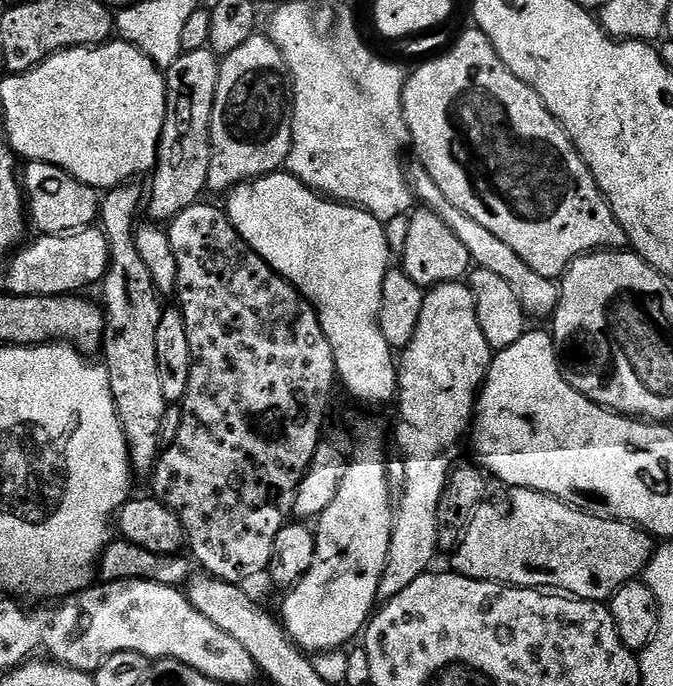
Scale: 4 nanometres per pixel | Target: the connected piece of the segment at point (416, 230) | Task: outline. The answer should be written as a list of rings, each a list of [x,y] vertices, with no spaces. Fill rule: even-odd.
[[[420,206],[411,213],[408,225],[410,234],[406,234],[406,246],[402,249],[402,267],[421,288],[427,290],[438,284],[448,284],[451,280],[463,281],[469,275],[474,264],[472,255],[443,216],[427,206]]]

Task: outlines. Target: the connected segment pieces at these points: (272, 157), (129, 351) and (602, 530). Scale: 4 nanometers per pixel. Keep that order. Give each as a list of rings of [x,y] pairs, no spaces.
[[[267,35],[251,36],[246,42],[242,42],[242,46],[238,46],[238,50],[221,59],[212,115],[214,147],[208,175],[208,188],[211,191],[227,193],[237,184],[268,176],[272,172],[281,171],[287,165],[292,149],[292,106],[288,63],[282,50]]]
[[[129,182],[107,189],[98,217],[112,250],[108,274],[102,281],[107,336],[102,348],[102,360],[110,374],[110,390],[116,396],[116,409],[120,411],[124,436],[128,439],[128,459],[139,475],[141,472],[144,478],[148,478],[162,453],[160,439],[164,436],[164,419],[168,416],[170,401],[162,392],[162,374],[158,362],[161,293],[146,262],[142,262],[142,254],[138,254],[134,239],[132,212],[139,208],[141,211],[146,196],[145,189],[143,192],[138,185],[139,183]]]
[[[508,488],[501,500],[493,499],[486,502],[474,514],[470,526],[464,529],[460,549],[456,552],[455,571],[461,576],[469,576],[475,580],[495,580],[497,584],[510,584],[518,588],[538,588],[541,590],[559,590],[561,593],[575,596],[578,600],[594,600],[597,602],[611,601],[612,595],[617,592],[623,584],[629,584],[631,580],[637,579],[652,561],[654,551],[654,540],[643,528],[629,524],[627,520],[609,518],[603,514],[597,514],[592,510],[585,510],[576,507],[575,504],[568,504],[557,496],[548,496],[545,492],[535,492],[532,488]]]

